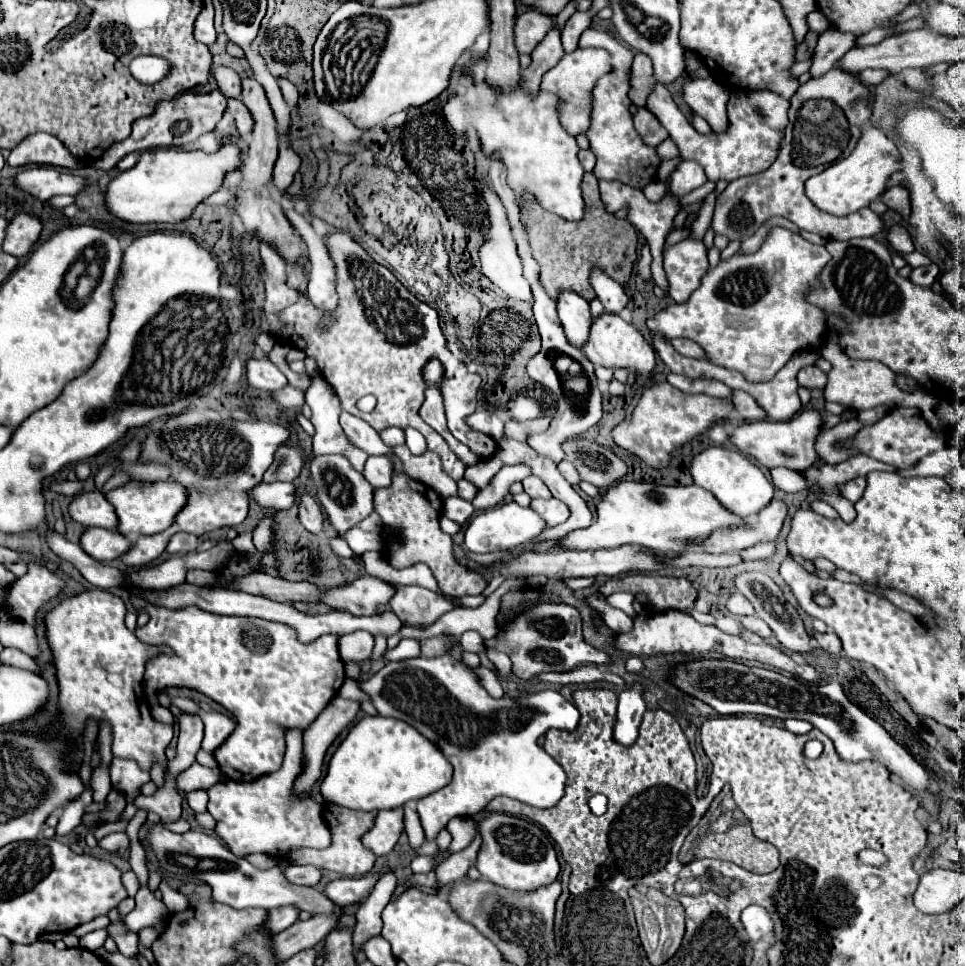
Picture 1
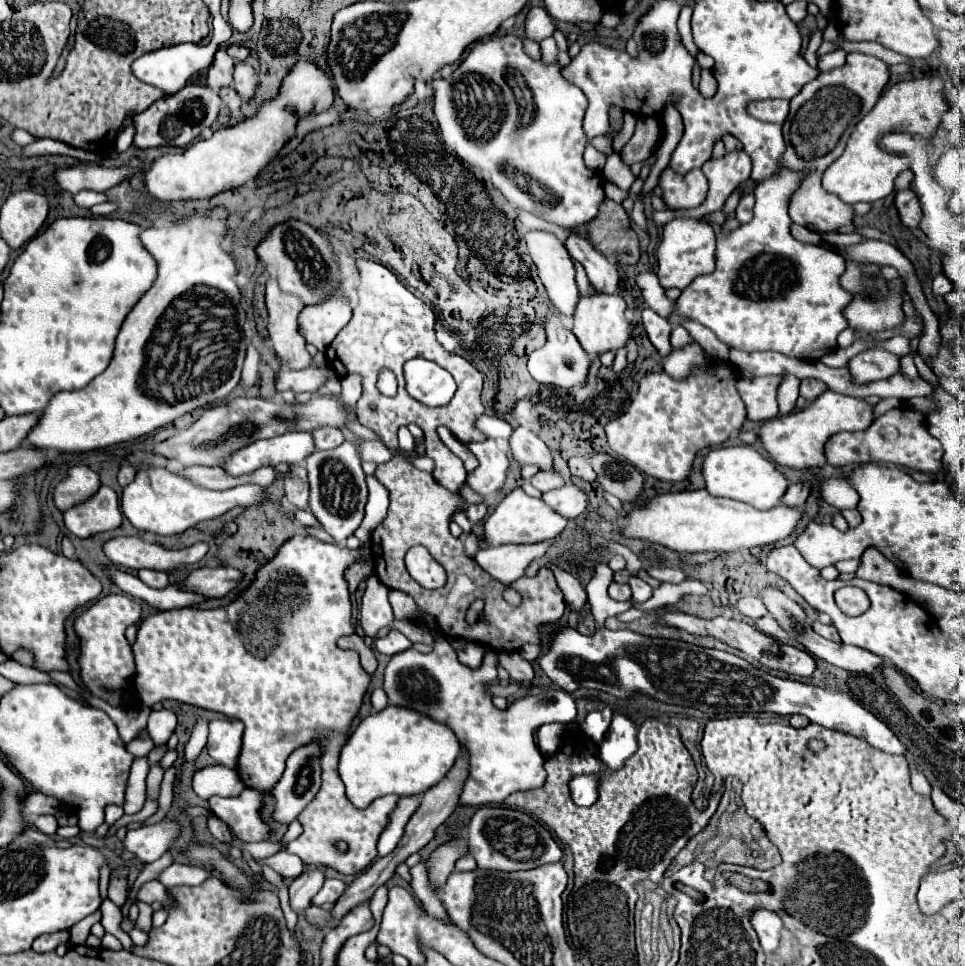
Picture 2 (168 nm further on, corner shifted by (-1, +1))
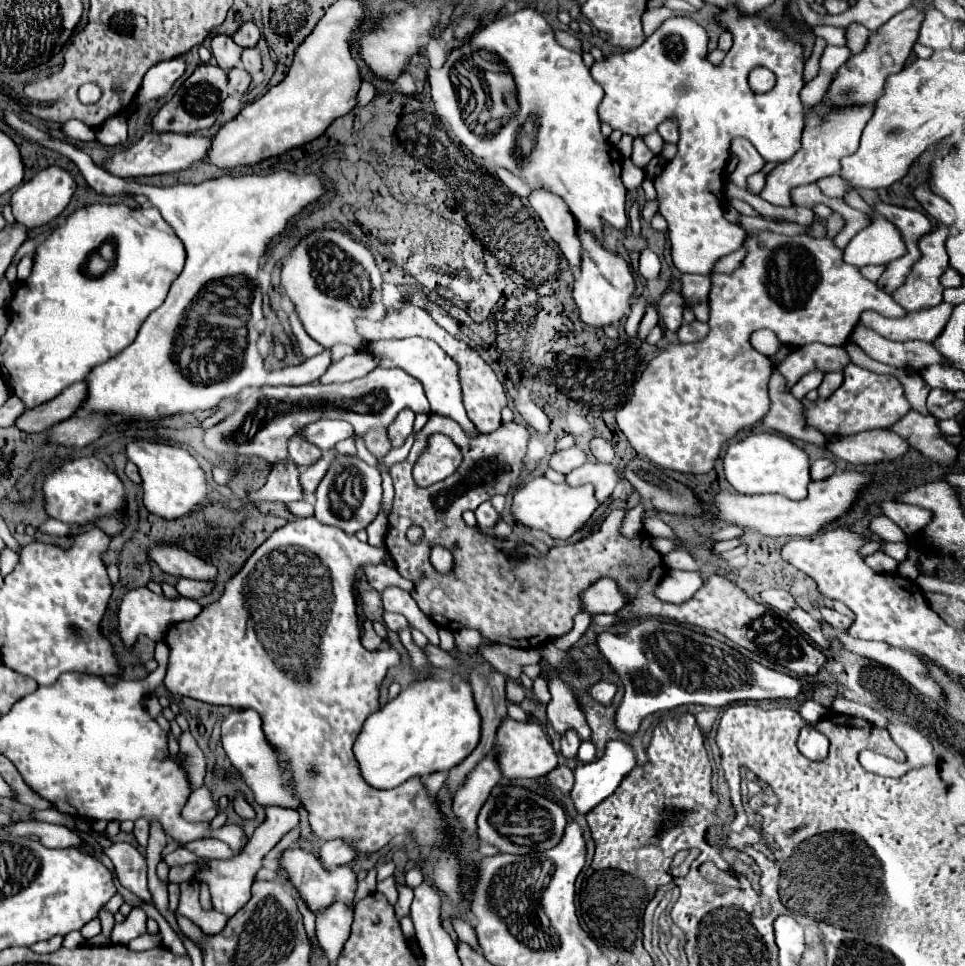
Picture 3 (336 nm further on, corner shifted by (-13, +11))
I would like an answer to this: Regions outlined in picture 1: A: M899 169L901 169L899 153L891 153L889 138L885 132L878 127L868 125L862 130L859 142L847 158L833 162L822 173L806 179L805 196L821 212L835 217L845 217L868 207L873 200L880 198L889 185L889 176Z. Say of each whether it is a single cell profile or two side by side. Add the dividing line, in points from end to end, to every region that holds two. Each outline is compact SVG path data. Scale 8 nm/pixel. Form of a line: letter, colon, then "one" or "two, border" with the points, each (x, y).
A: one

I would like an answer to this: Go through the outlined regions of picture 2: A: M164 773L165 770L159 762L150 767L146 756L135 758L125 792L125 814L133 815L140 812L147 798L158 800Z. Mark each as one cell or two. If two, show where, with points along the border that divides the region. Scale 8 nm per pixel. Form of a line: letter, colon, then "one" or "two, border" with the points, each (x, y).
A: two, border (150, 767), (145, 777), (146, 798)

